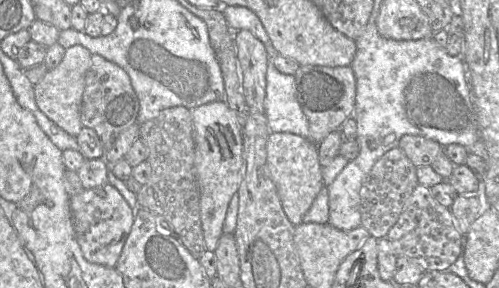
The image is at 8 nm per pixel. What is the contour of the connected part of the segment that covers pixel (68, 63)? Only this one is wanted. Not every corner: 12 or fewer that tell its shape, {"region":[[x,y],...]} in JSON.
{"region":[[65,49],[34,85],[37,107],[76,137],[91,53]]}

